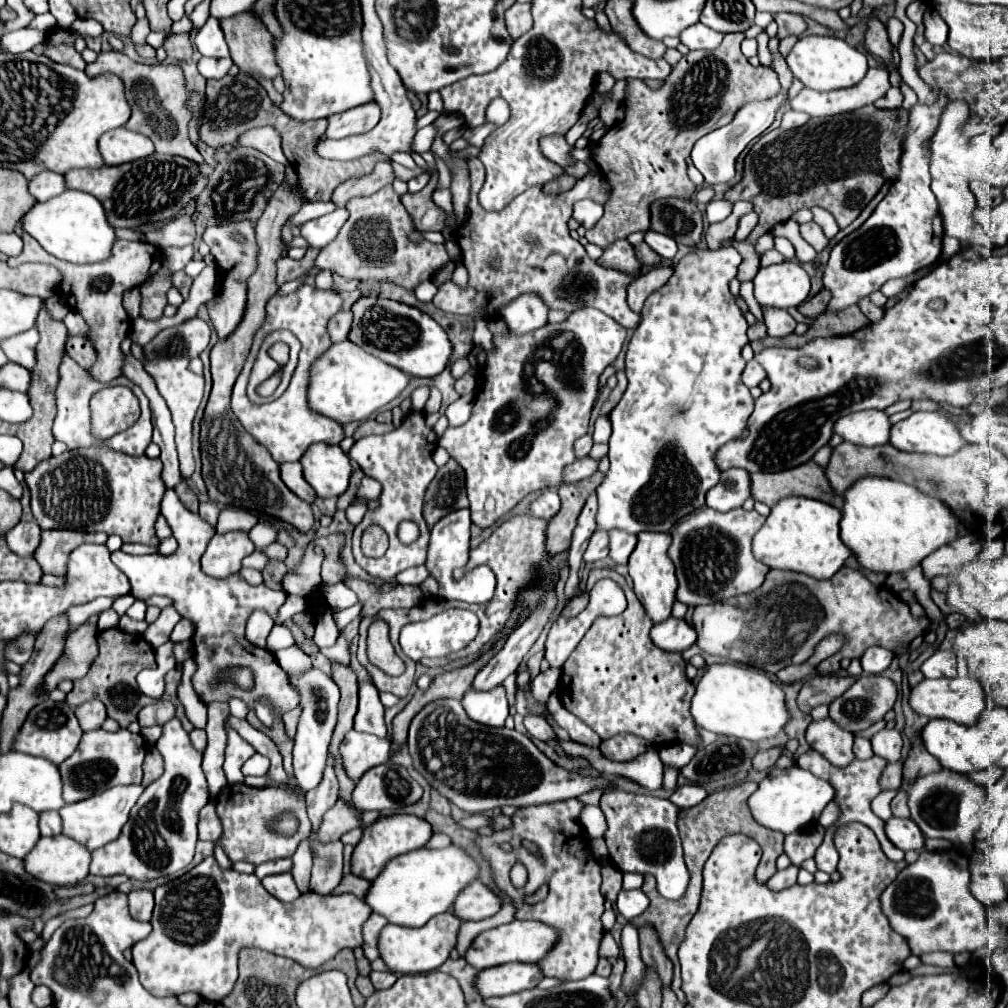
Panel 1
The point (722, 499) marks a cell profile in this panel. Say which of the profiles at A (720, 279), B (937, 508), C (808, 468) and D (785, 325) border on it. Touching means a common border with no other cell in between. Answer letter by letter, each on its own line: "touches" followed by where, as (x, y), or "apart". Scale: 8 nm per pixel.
A: touches (712, 487)
B: apart
C: touches (751, 484)
D: apart

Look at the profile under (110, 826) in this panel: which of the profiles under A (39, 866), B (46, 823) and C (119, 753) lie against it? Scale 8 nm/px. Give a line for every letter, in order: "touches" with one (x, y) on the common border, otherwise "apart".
A: touches (76, 841)
B: touches (61, 821)
C: touches (103, 791)

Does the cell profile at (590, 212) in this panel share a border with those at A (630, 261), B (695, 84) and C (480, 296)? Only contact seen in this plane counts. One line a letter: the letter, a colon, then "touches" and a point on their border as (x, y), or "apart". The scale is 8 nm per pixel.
A: apart
B: touches (598, 220)
C: touches (583, 199)

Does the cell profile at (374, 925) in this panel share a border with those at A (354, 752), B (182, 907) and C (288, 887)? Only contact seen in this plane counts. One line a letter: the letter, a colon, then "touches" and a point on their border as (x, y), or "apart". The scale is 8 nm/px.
A: apart
B: touches (361, 929)
C: apart

